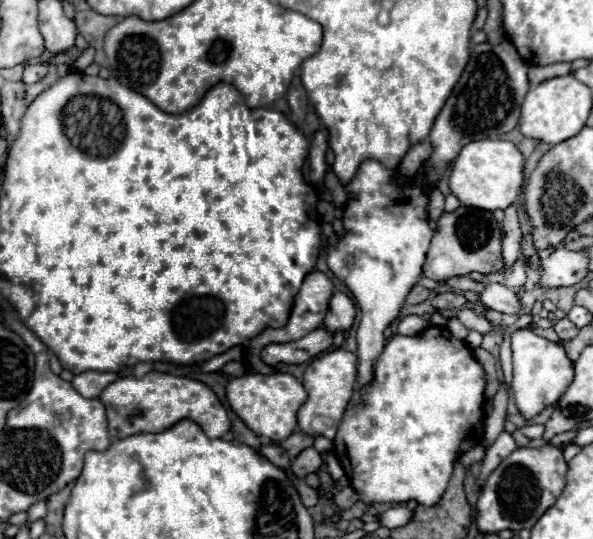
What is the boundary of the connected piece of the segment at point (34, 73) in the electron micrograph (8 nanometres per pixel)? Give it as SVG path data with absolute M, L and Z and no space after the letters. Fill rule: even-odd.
M30 62L30 64L24 68L24 78L22 78L22 82L24 82L24 84L34 84L34 82L42 80L42 78L46 76L46 72L48 72L48 66L46 66L46 64L42 64L42 62Z

